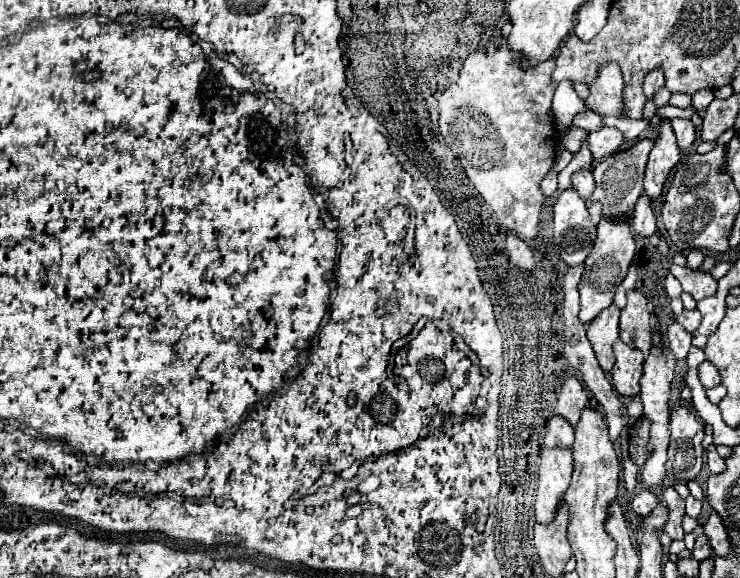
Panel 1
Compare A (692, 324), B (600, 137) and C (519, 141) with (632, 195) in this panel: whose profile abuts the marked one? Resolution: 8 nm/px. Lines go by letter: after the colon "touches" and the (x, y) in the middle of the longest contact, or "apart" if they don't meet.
A: apart
B: touches (609, 155)
C: apart

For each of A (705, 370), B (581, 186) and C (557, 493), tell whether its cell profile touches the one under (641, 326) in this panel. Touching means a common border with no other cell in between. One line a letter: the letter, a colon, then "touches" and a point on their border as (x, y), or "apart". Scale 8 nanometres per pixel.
A: apart
B: apart
C: apart

